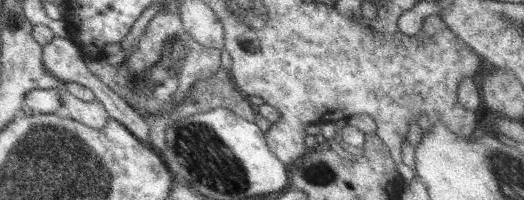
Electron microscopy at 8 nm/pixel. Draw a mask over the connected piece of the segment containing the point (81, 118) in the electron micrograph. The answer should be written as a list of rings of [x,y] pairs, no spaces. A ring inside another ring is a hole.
[[[66,93],[61,95],[61,101],[70,113],[70,118],[94,130],[102,130],[109,122],[110,116],[105,106],[96,98],[92,102],[84,102],[73,94]]]

